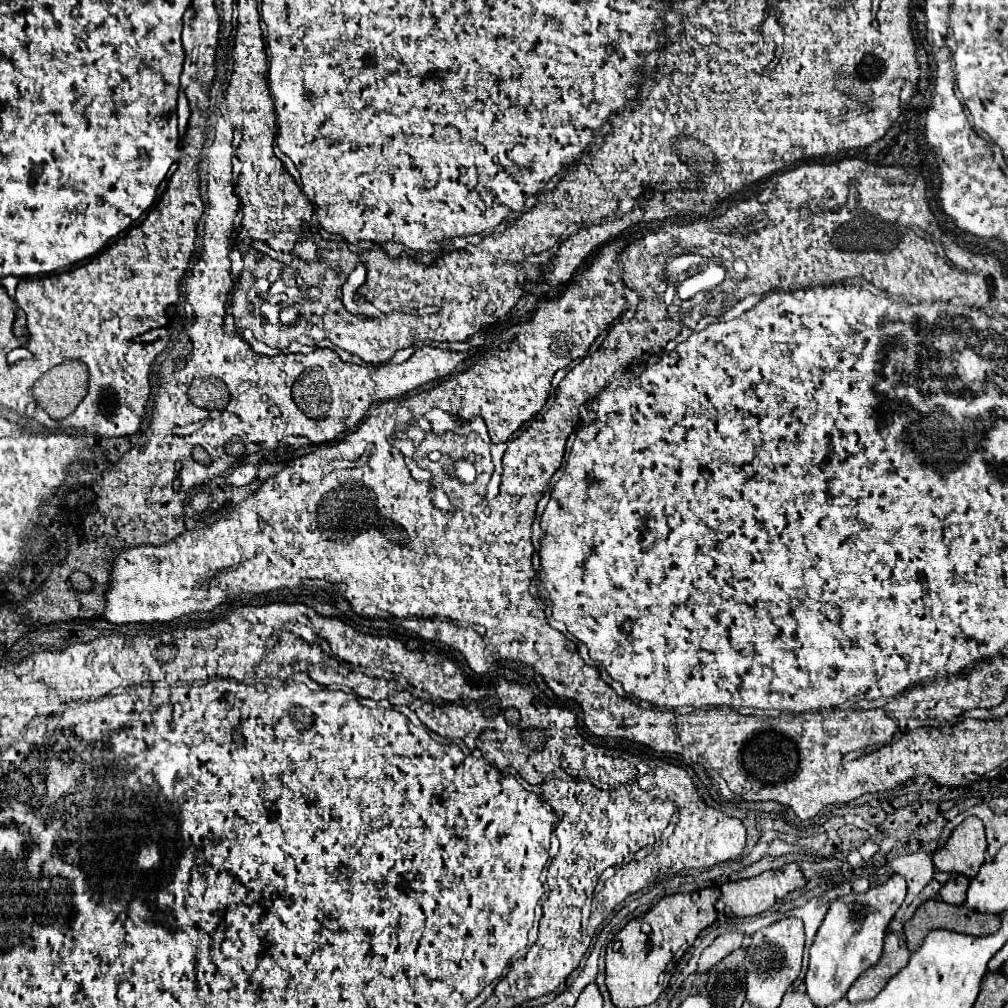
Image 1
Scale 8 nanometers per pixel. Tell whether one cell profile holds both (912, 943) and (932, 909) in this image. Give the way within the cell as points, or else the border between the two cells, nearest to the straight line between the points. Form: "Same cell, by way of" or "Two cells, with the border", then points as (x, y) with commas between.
Same cell, by way of (921, 926)

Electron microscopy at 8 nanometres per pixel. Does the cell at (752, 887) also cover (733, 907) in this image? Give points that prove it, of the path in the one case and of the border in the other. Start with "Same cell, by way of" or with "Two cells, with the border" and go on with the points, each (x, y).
Same cell, by way of (740, 896)

